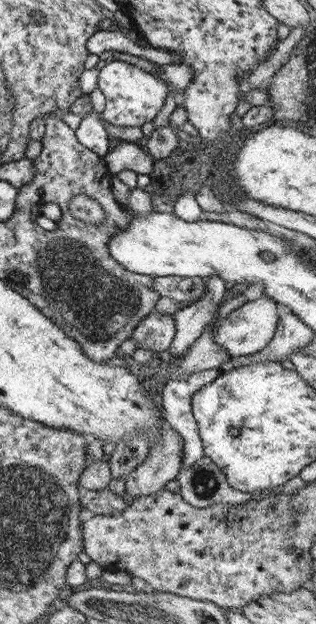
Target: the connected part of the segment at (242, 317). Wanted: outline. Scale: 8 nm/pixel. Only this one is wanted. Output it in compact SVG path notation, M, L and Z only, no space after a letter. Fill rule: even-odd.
M259 298L255 301L247 301L226 318L223 318L217 334L212 338L212 342L224 348L227 357L231 359L256 354L267 347L267 344L274 337L279 312L278 304L271 299Z

